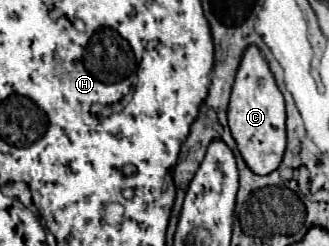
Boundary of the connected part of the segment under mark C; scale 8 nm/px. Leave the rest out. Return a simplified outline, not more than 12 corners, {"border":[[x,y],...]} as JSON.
{"border":[[243,52],[227,118],[255,174],[281,164],[285,100],[267,60]]}

